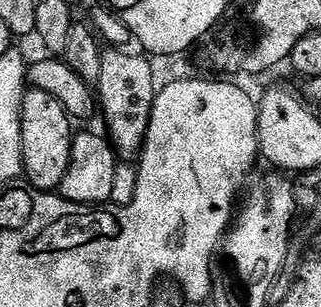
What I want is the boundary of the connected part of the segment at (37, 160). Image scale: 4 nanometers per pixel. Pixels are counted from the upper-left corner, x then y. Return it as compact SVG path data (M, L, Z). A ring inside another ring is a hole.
M28 88L23 94L23 102L19 108L19 122L23 152L22 176L26 184L33 189L58 190L61 179L65 179L65 171L69 171L72 118L68 117L65 107L61 107L61 103L53 99L53 95L45 95L45 91L40 89Z

